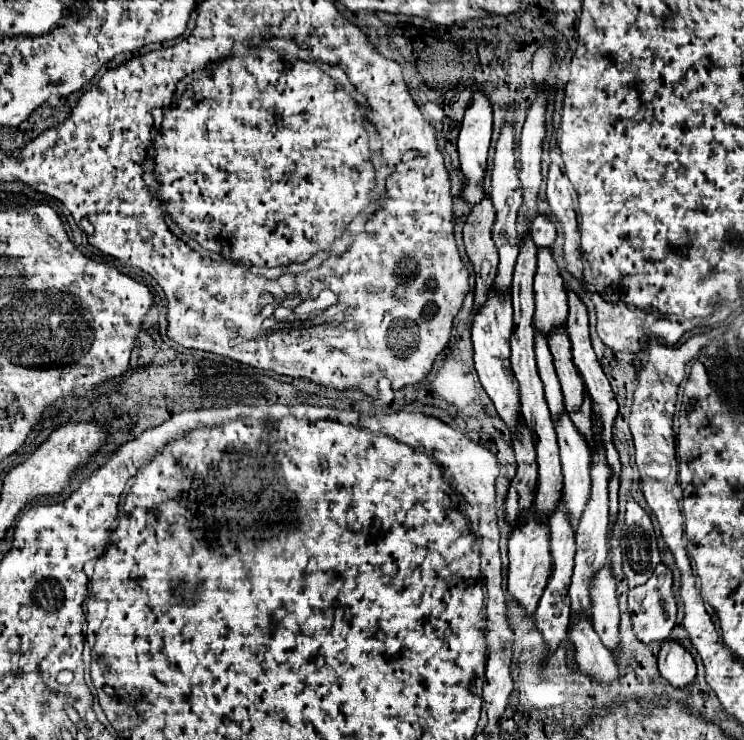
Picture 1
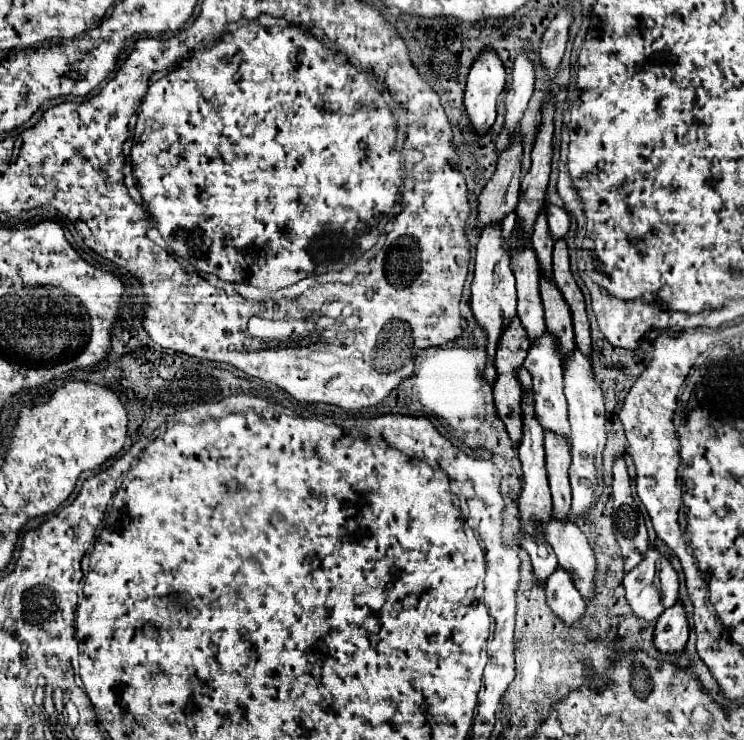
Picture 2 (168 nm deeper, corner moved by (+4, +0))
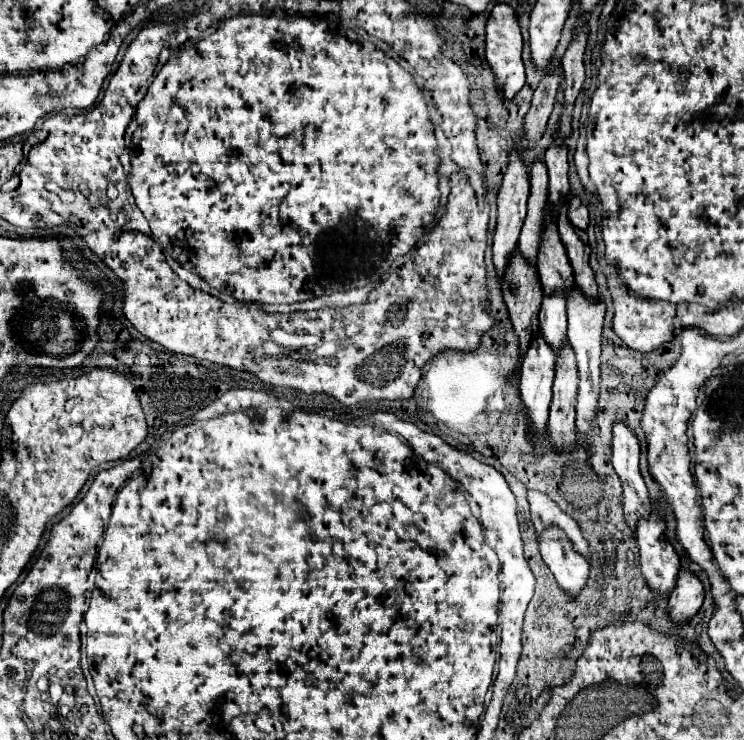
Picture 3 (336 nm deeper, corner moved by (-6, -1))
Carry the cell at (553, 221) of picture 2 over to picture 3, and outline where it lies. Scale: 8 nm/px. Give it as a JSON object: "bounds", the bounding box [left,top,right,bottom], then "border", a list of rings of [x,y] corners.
{"bounds":[568,196,590,230],"border":[[[572,196],[568,200],[568,220],[572,226],[580,228],[580,230],[586,230],[588,222],[590,222],[590,216],[588,216],[588,208],[582,204],[580,198]]]}

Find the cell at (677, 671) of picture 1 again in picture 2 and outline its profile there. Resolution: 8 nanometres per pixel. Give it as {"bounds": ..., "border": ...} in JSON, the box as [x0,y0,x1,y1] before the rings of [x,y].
{"bounds":[654,601,688,653],"border":[[[676,601],[674,607],[666,609],[662,613],[662,619],[656,621],[654,645],[662,653],[676,653],[684,649],[686,641],[688,641],[688,619],[684,605]]]}

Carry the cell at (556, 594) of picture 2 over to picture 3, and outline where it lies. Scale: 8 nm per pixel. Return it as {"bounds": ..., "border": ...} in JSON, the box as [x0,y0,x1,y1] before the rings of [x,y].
{"bounds":[538,528,590,596],"border":[[[558,528],[546,530],[542,536],[538,536],[538,540],[542,560],[548,564],[558,586],[568,596],[578,596],[578,592],[584,590],[590,572],[586,558],[568,544],[568,538]]]}

